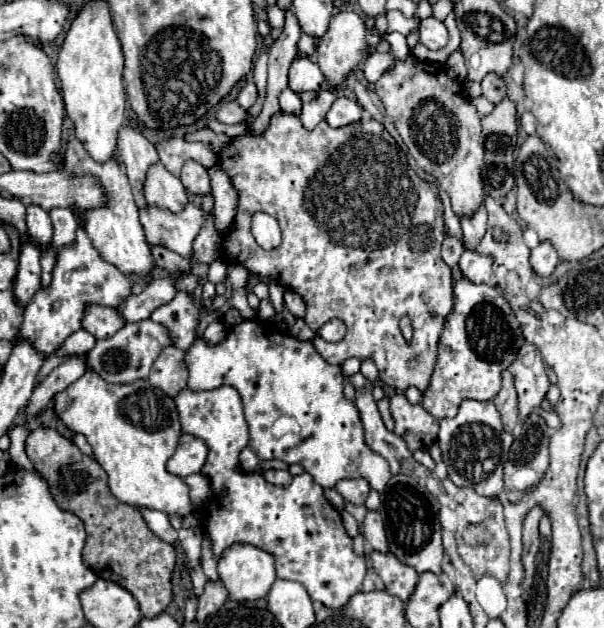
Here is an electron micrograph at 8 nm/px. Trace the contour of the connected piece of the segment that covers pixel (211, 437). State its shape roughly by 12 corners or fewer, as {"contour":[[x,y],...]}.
{"contour":[[181,390],[181,430],[209,448],[197,514],[215,558],[265,548],[277,578],[341,608],[365,558],[303,472],[247,474],[239,392]]}

